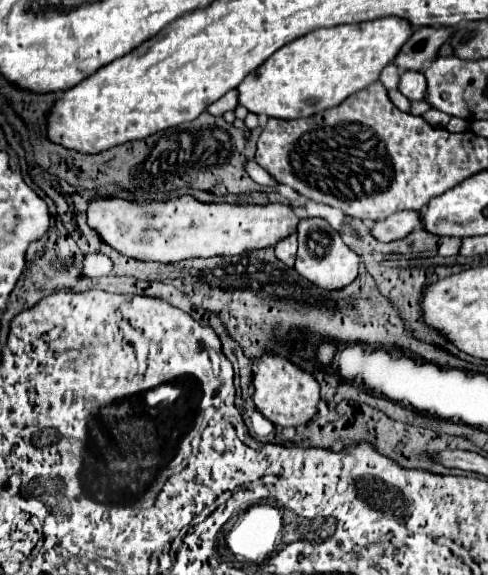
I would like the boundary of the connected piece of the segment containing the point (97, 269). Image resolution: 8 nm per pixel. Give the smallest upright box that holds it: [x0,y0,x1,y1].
[83,253,113,277]

